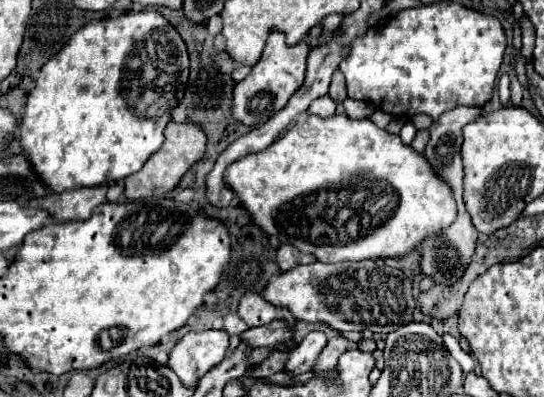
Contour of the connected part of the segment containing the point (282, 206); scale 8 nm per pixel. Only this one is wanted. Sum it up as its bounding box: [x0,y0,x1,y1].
[225,115,457,263]

